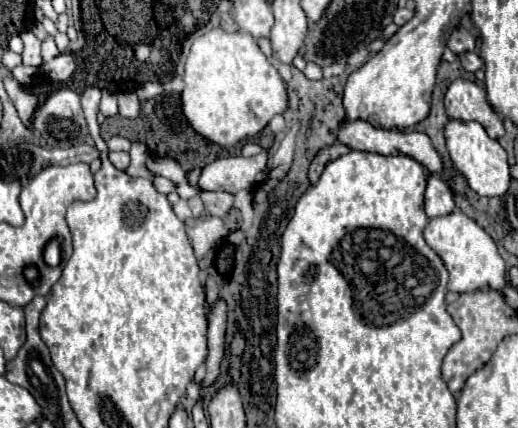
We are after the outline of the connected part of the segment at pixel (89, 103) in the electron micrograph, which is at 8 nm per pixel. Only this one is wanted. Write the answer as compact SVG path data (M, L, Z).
M88 87L82 93L82 111L84 111L84 117L88 121L88 127L98 127L96 113L98 113L100 97L102 97L102 91L98 87Z

